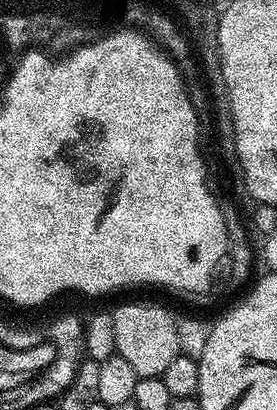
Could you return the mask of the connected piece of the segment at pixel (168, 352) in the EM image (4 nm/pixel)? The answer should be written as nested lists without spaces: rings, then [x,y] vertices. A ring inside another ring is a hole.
[[[124,302],[121,304],[117,310],[113,309],[111,311],[112,319],[114,320],[114,344],[116,345],[116,353],[122,356],[122,360],[128,361],[132,367],[134,367],[134,372],[140,378],[159,378],[166,372],[167,366],[173,362],[174,359],[181,353],[180,345],[178,344],[178,328],[176,327],[178,318],[177,315],[172,315],[170,311],[164,306],[159,306],[156,302]]]

